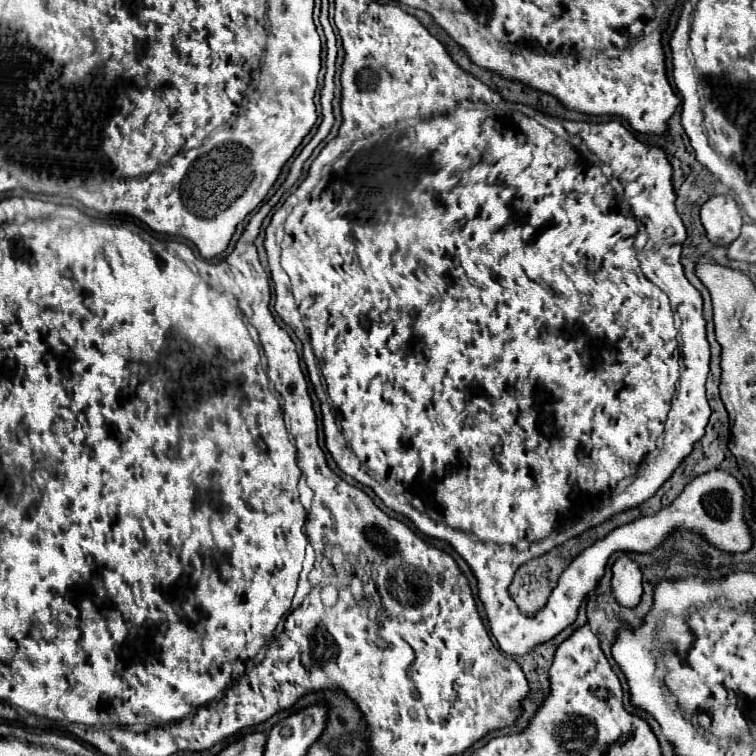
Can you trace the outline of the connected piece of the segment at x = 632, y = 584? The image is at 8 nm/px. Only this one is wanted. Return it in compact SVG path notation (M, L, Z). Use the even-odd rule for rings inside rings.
M621 556L613 564L611 588L613 588L617 602L621 602L623 606L629 606L629 608L637 606L637 602L643 594L643 588L641 588L641 570L635 560L631 560L629 556Z

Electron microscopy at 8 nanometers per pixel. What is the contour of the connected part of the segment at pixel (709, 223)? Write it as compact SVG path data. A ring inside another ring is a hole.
M725 194L713 196L701 206L701 222L711 242L729 246L739 236L743 218L737 202Z

